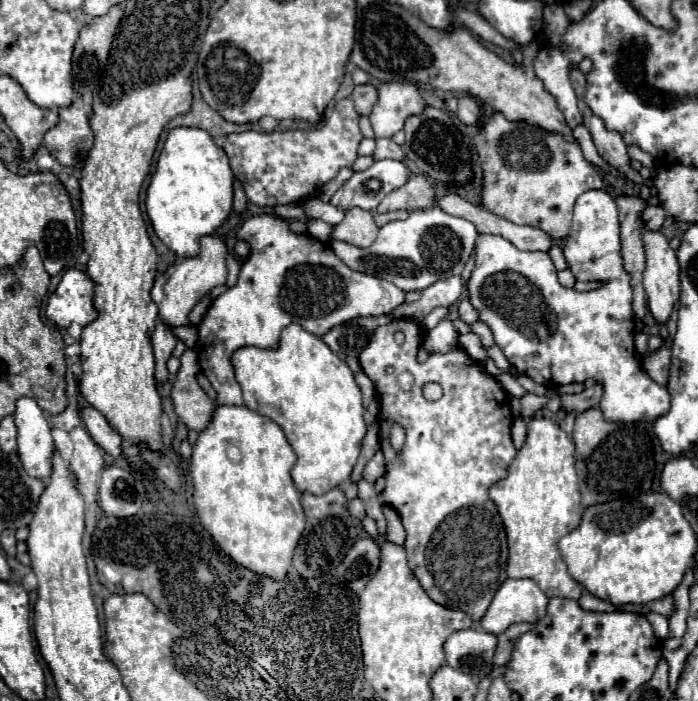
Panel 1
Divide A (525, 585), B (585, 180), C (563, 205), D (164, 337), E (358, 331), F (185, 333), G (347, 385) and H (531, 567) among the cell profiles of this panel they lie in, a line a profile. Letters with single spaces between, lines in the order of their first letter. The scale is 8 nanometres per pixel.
A
B C
D
E
F
G
H

